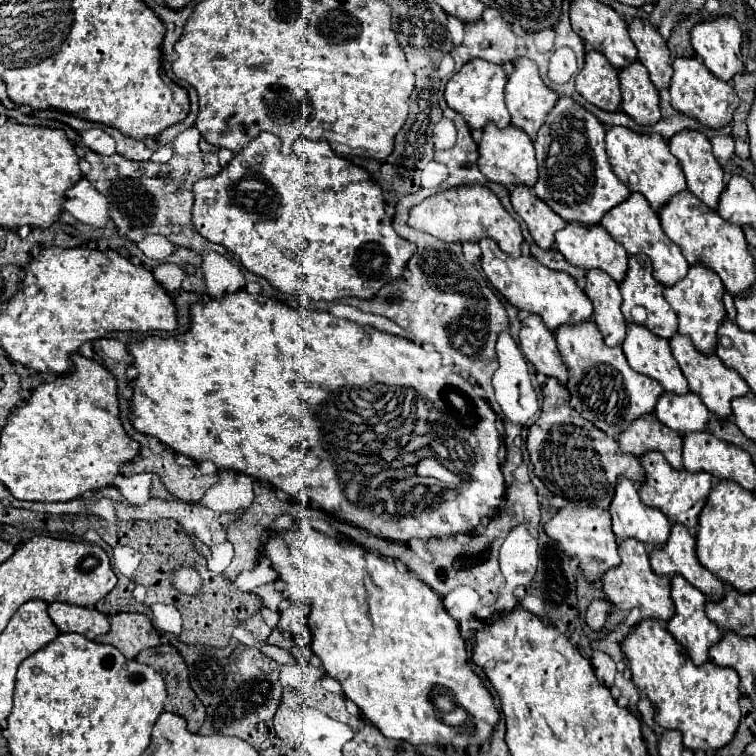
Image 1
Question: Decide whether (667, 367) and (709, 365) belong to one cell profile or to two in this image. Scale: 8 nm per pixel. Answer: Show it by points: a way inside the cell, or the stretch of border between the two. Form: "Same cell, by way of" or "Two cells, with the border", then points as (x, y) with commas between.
Two cells, with the border (669, 340), (674, 357), (684, 377), (687, 379), (689, 392)

